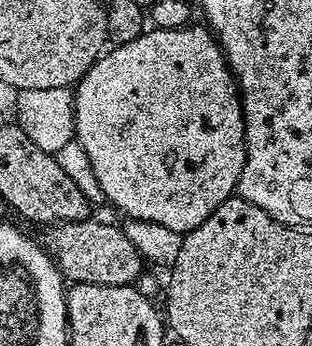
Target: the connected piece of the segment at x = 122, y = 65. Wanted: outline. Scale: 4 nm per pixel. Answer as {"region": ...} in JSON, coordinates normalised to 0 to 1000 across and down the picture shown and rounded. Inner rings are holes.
{"region":[[[612,66],[593,84],[484,81],[423,113],[423,124],[343,139],[253,228],[234,275],[234,393],[282,448],[282,468],[304,497],[330,572],[353,578],[385,613],[407,616],[401,624],[413,636],[484,639],[593,679],[641,656],[641,645],[654,645],[654,633],[667,633],[667,621],[679,621],[679,610],[692,610],[692,598],[705,598],[705,587],[728,581],[753,555],[788,457],[788,361],[776,350],[763,249],[750,243],[750,223],[724,188],[724,165],[712,156],[708,136],[657,69]]]}

